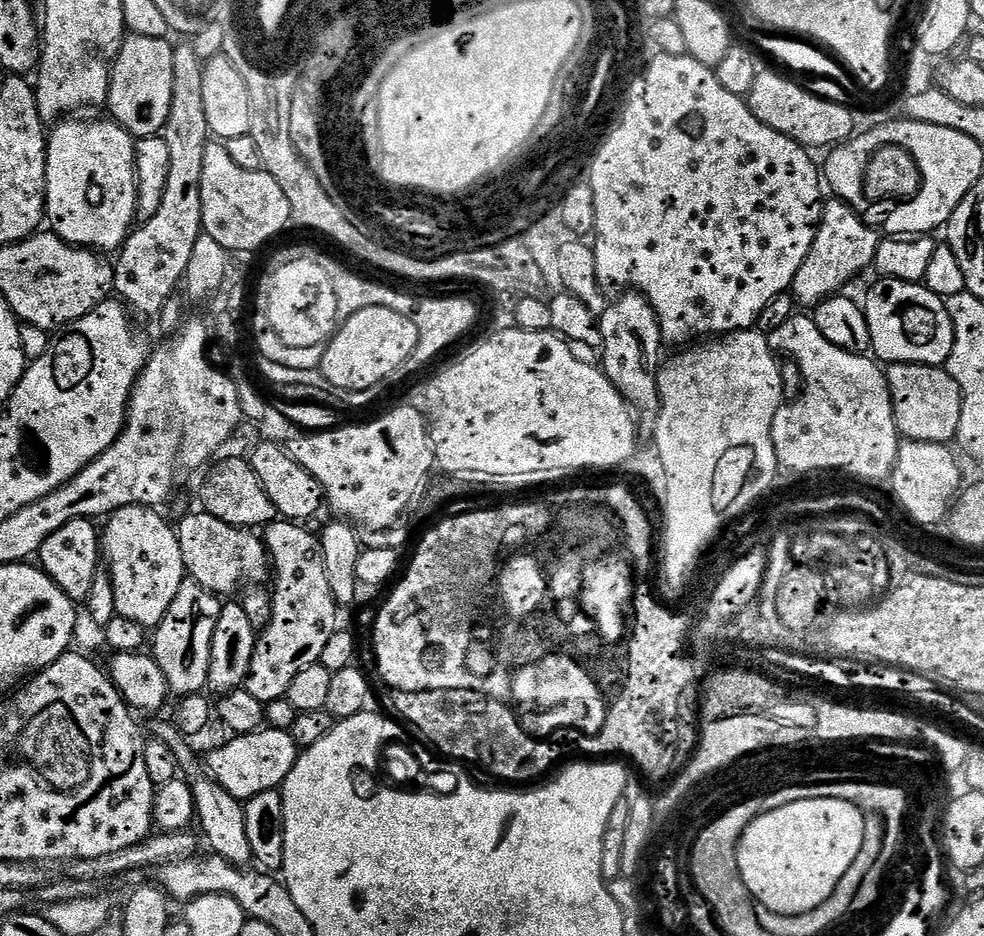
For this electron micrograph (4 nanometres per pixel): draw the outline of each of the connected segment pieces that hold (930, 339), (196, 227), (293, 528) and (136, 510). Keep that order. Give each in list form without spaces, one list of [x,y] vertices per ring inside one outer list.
[[[887,278],[877,281],[862,299],[875,359],[888,364],[943,365],[954,344],[954,326],[945,297],[934,294],[920,282]]]
[[[182,42],[173,49],[174,52],[174,94],[171,95],[170,118],[163,130],[166,146],[170,146],[170,174],[166,178],[164,193],[160,205],[151,213],[152,216],[140,229],[129,235],[119,249],[120,257],[114,260],[114,292],[125,305],[130,306],[133,313],[159,313],[165,301],[174,294],[176,286],[185,279],[187,264],[190,262],[191,251],[202,233],[202,158],[210,143],[210,133],[206,122],[206,110],[202,106],[202,61],[197,58],[191,43]]]
[[[277,518],[272,521],[271,524],[267,525],[263,529],[264,536],[262,535],[262,543],[266,549],[267,555],[270,557],[270,568],[276,571],[276,585],[271,585],[270,591],[272,594],[272,604],[273,604],[273,616],[272,622],[266,625],[265,628],[256,637],[256,649],[252,655],[252,661],[250,662],[250,670],[248,671],[248,679],[246,681],[246,691],[250,693],[254,698],[258,698],[260,703],[267,705],[275,700],[285,699],[290,690],[290,682],[294,682],[294,678],[302,670],[306,670],[312,664],[319,664],[322,658],[322,652],[326,647],[328,641],[332,635],[338,631],[338,625],[336,625],[336,612],[338,612],[338,605],[334,598],[334,594],[331,593],[329,579],[326,574],[326,566],[324,565],[323,558],[323,546],[321,544],[321,537],[315,532],[312,533],[308,526],[305,526],[300,522],[293,522],[291,520],[286,520],[283,518]]]
[[[126,505],[111,514],[108,529],[102,532],[102,552],[109,564],[114,590],[132,596],[132,609],[127,609],[126,615],[145,630],[159,628],[186,579],[177,529],[173,525],[171,528],[158,513],[155,507]]]

